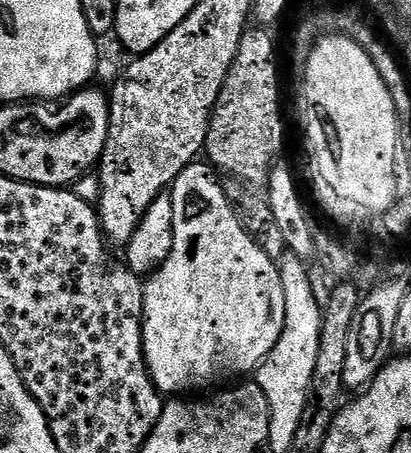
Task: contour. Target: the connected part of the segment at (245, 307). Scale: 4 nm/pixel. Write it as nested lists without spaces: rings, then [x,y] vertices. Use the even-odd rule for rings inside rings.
[[[197,160],[191,162],[180,175],[172,181],[170,195],[172,198],[173,216],[173,244],[170,254],[159,267],[151,273],[144,282],[144,363],[148,366],[148,375],[152,377],[156,389],[164,396],[184,396],[188,390],[200,390],[211,382],[220,382],[223,378],[232,378],[235,374],[248,376],[255,371],[256,367],[264,361],[265,356],[272,351],[274,344],[278,342],[278,336],[282,336],[282,328],[286,324],[286,292],[282,292],[282,280],[280,279],[279,265],[258,244],[250,235],[244,231],[242,224],[234,216],[232,206],[226,200],[224,187],[217,171],[211,165]]]

